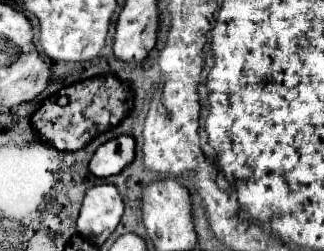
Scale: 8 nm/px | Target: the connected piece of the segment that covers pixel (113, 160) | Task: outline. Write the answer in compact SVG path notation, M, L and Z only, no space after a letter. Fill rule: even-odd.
M118 136L102 144L90 160L90 172L98 178L118 174L134 158L134 138Z

